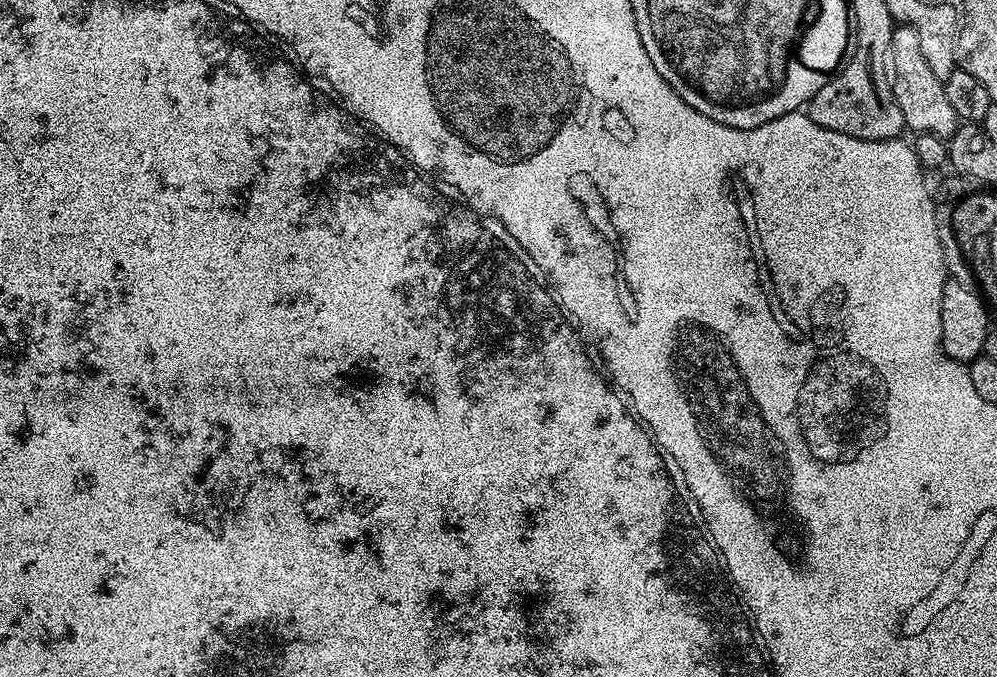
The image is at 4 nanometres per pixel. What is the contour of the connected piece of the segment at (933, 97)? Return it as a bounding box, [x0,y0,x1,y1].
[888,24,958,138]

